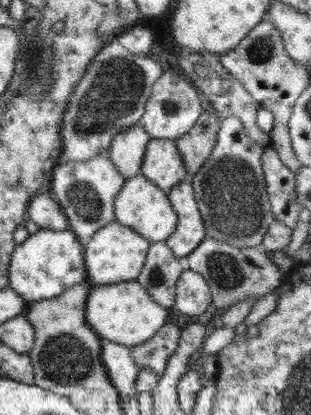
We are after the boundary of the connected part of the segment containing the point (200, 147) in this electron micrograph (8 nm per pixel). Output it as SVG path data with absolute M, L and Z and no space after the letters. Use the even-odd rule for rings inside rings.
M201 114L187 134L174 140L175 147L179 150L183 163L185 163L189 180L213 153L219 126L221 126L221 122L217 122L215 116Z

